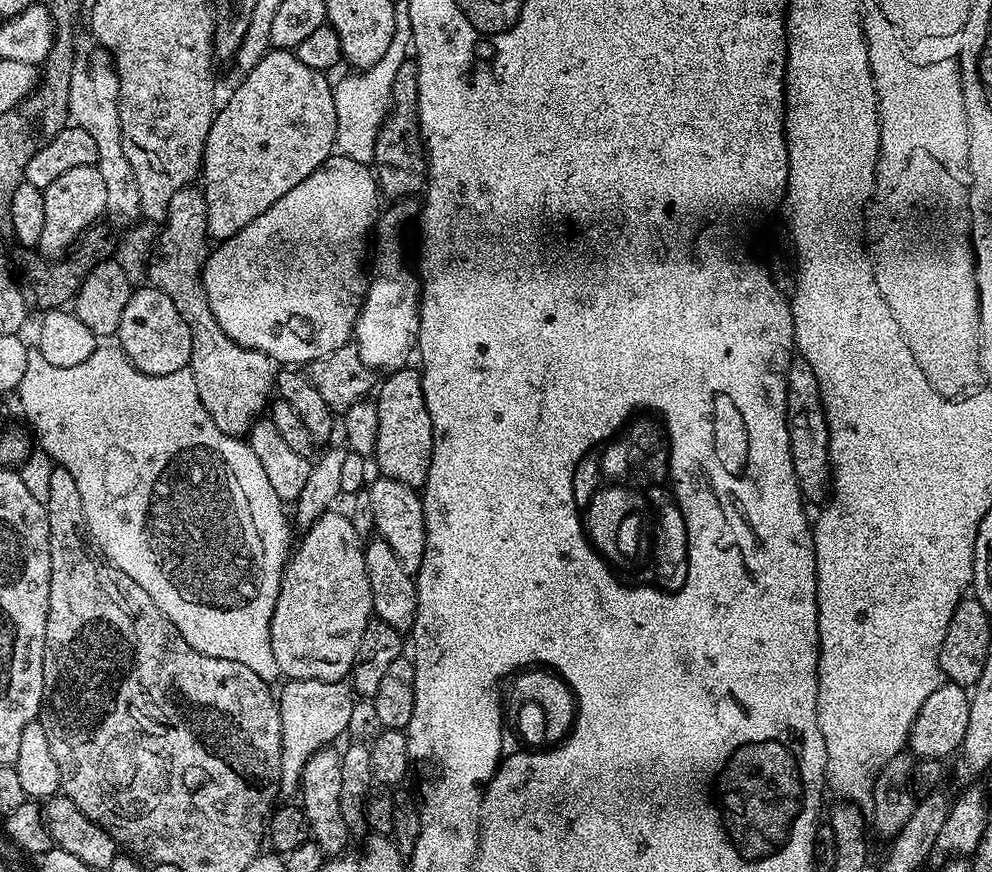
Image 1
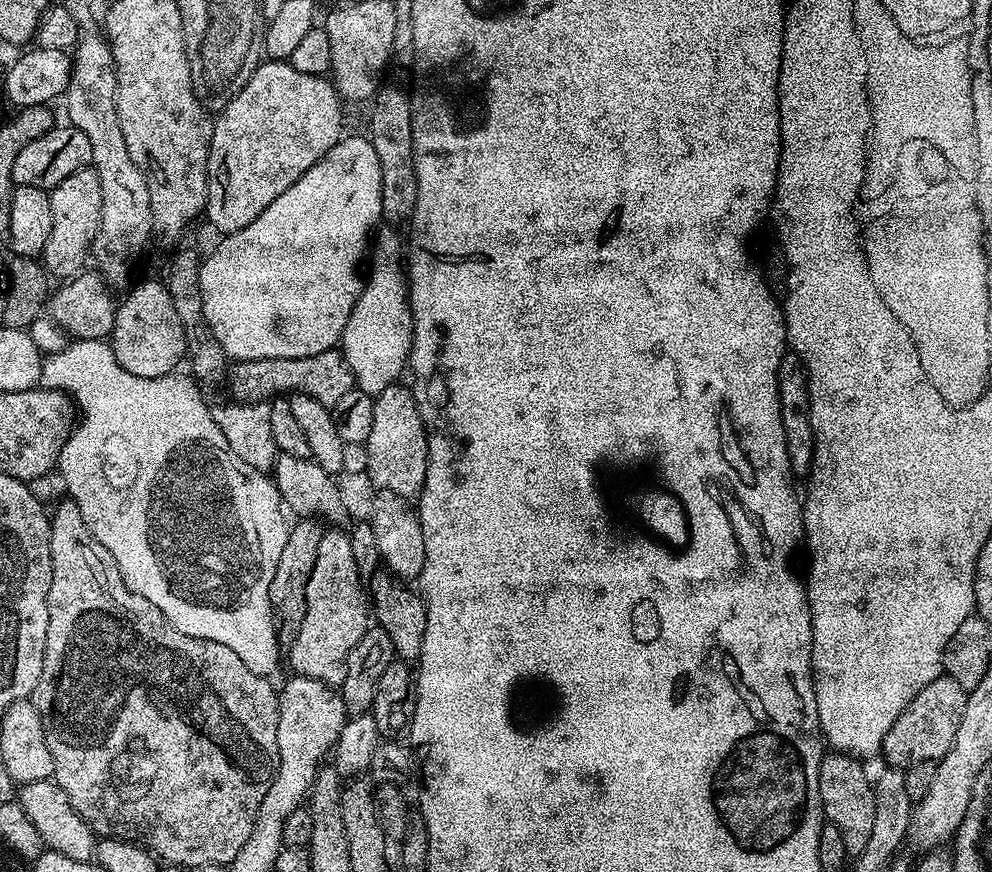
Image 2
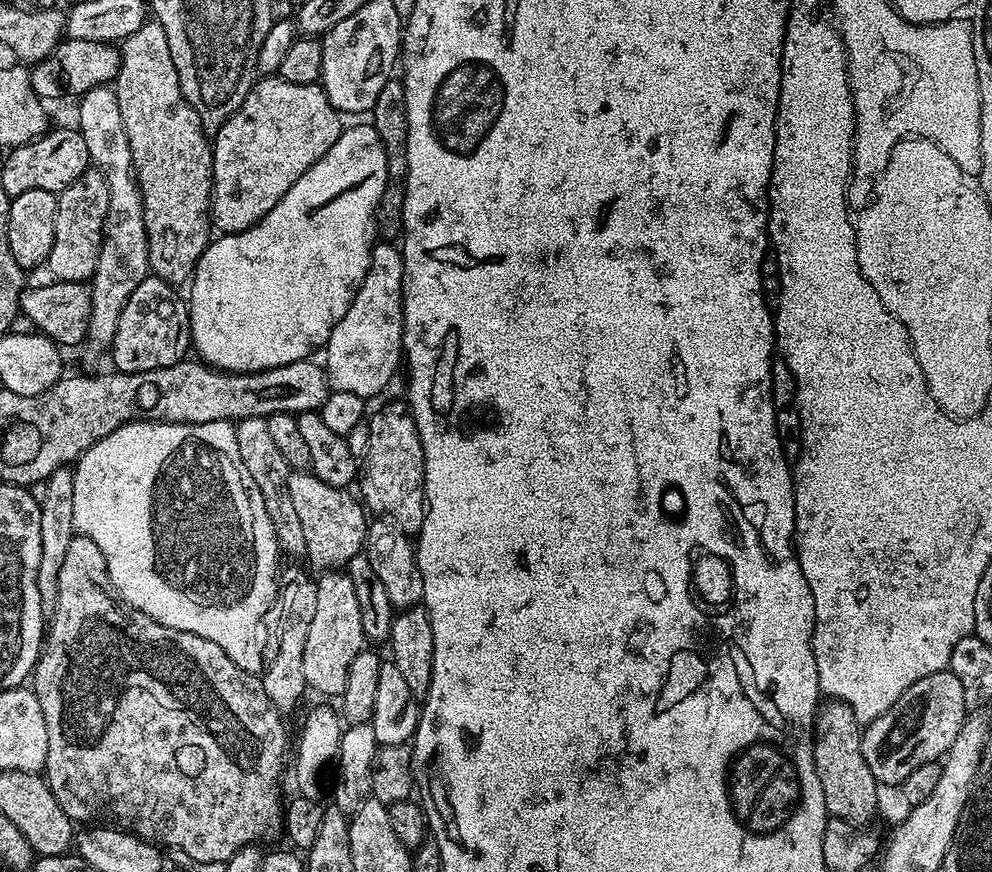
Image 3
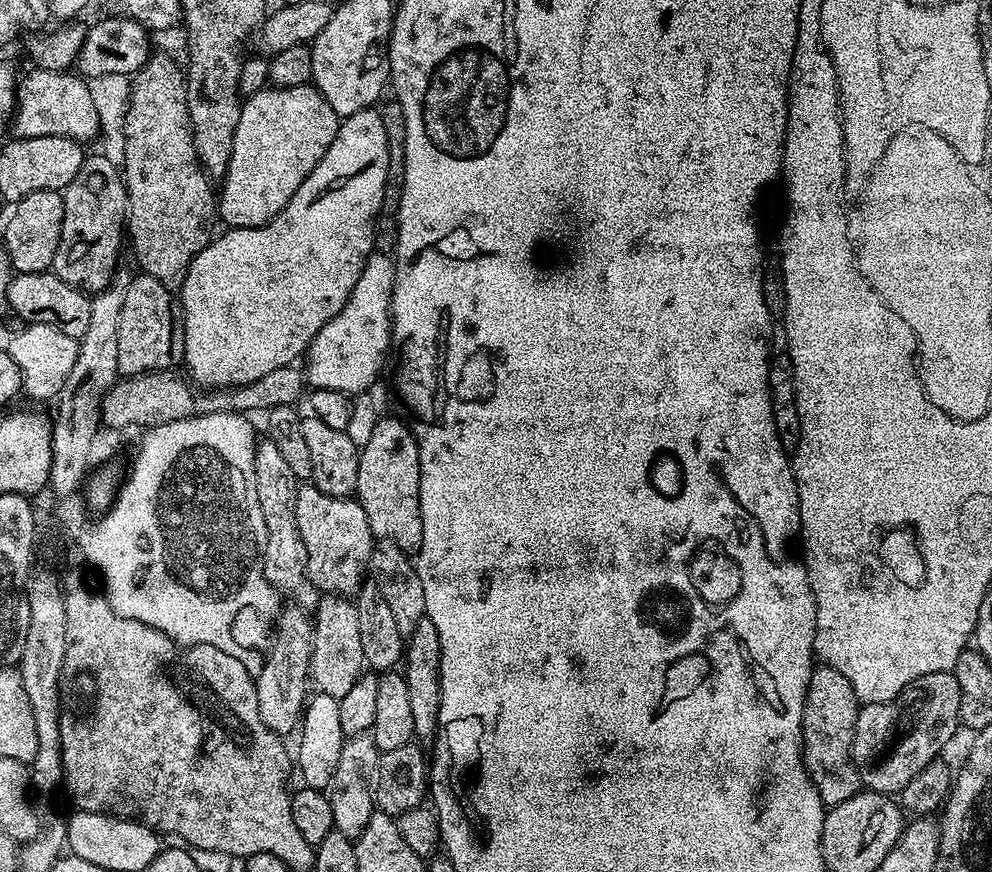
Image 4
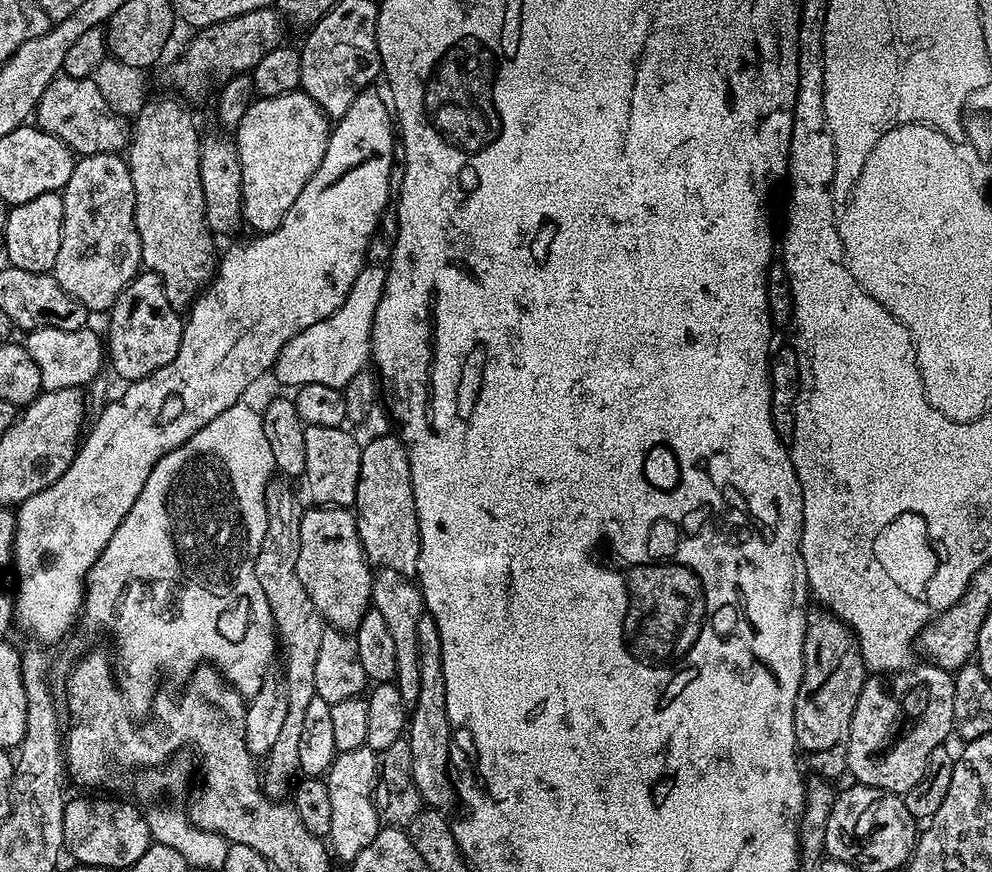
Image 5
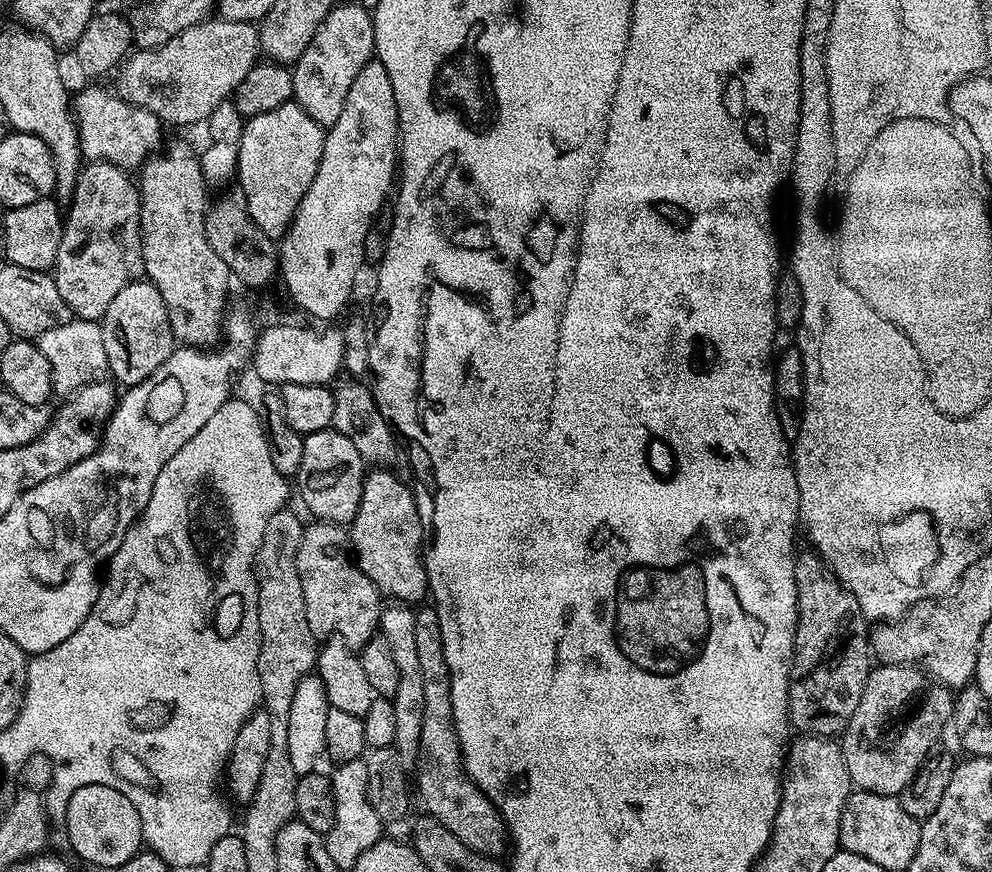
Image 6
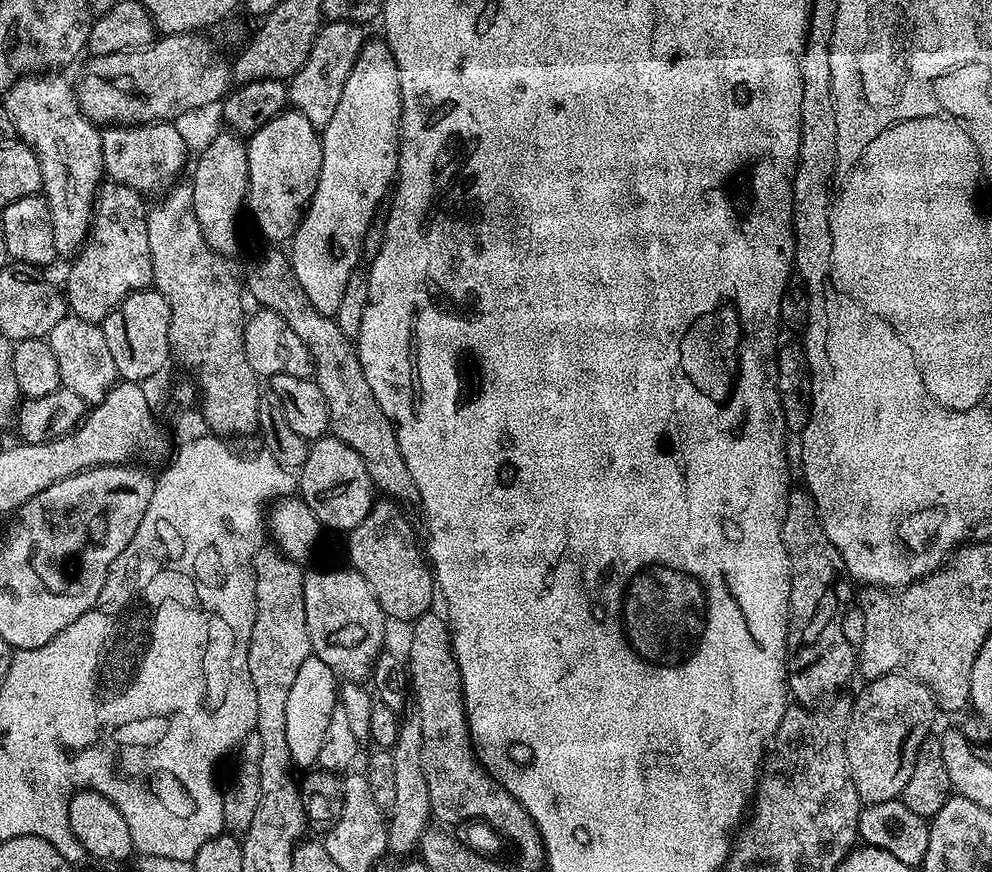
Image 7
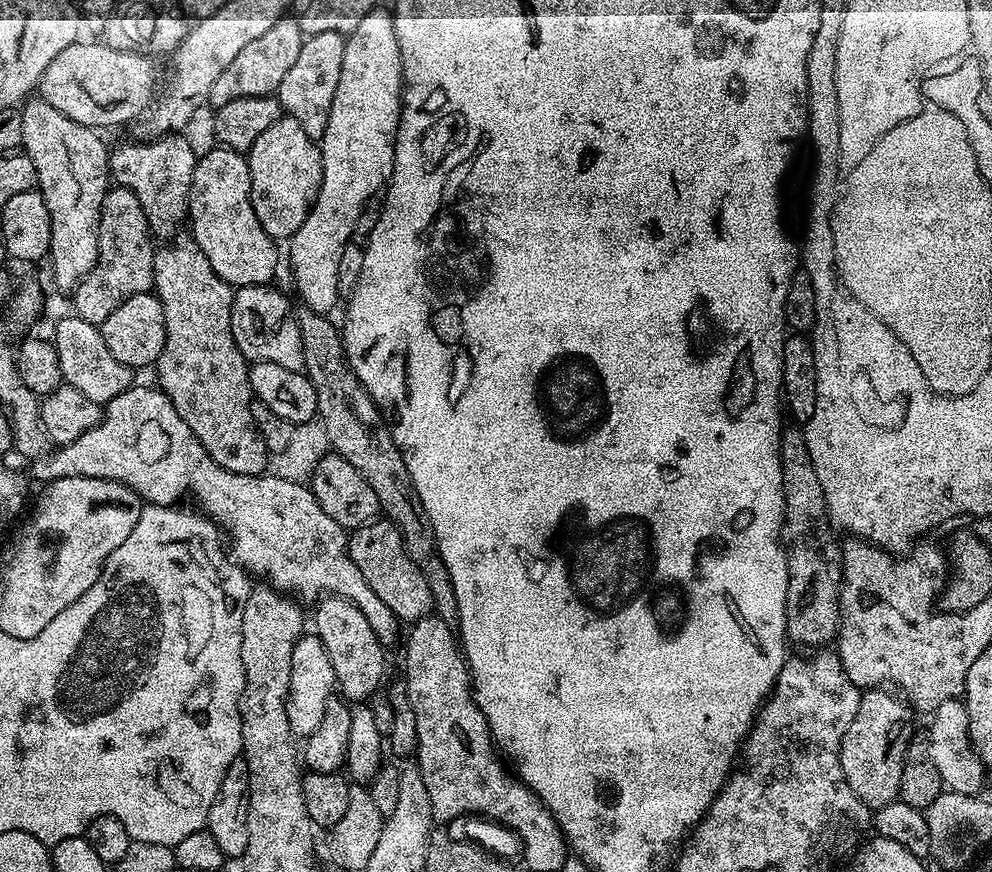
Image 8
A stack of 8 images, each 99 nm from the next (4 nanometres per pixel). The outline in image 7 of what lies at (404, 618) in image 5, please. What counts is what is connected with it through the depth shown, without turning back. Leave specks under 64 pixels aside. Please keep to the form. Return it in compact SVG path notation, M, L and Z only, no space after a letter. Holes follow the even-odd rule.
M411 718L401 719L400 729L398 730L398 738L391 748L391 754L394 758L394 787L395 797L394 806L390 809L390 815L387 817L388 822L388 852L408 852L404 854L412 854L417 851L420 835L425 828L429 827L430 817L432 816L432 807L430 806L430 790L426 782L426 774L424 773L424 759L422 758L422 750L424 743L422 742L422 726L419 719Z

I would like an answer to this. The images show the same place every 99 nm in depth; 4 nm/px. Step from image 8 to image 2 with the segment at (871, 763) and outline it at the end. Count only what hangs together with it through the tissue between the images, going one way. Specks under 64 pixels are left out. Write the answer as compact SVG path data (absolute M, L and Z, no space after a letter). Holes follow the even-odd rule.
M946 674L940 675L937 680L930 682L917 694L913 700L898 714L898 722L890 726L882 745L882 757L885 765L896 770L909 768L923 760L943 758L954 742L954 734L958 734L958 722L962 722L962 710L966 710L968 692L958 682L954 682Z

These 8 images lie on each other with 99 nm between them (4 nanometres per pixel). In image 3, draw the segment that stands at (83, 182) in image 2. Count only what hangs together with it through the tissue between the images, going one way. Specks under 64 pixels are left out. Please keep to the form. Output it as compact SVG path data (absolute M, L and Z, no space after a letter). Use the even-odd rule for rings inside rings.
M89 170L78 177L56 198L56 221L54 222L54 246L48 255L47 271L53 272L56 280L91 281L94 270L98 266L98 250L102 246L106 206L110 206L110 190L106 186L106 178L99 170Z

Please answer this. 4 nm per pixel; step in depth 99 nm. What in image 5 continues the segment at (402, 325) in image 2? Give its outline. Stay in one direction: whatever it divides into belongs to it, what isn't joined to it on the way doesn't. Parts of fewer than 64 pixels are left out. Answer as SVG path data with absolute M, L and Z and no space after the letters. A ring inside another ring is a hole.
M365 263L364 269L354 278L354 286L346 302L330 318L306 326L282 346L274 365L274 377L280 384L289 384L292 390L317 384L343 390L360 371L367 369L372 354L372 327L378 302L384 293L387 271L379 264Z

